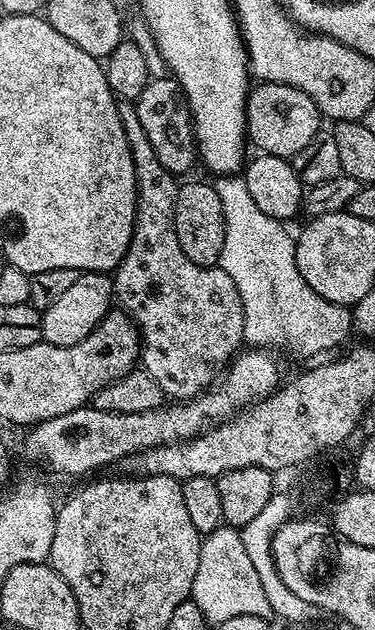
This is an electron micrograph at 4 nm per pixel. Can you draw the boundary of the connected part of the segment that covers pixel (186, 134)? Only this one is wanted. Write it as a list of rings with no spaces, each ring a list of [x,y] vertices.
[[[174,77],[151,78],[145,89],[141,89],[141,97],[134,100],[134,105],[137,117],[141,117],[141,125],[157,153],[157,161],[161,161],[161,165],[165,165],[165,169],[172,171],[176,177],[183,177],[197,163],[197,144],[191,110],[179,82]]]

